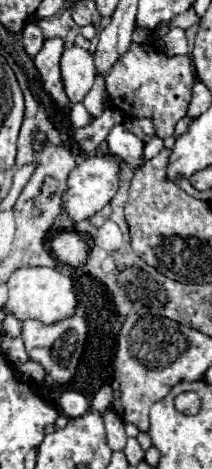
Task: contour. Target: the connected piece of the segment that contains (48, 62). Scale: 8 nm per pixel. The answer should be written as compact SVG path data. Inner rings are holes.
M60 38L44 40L42 50L34 56L34 64L42 76L46 92L62 106L70 106L70 100L64 94L62 78L60 78L60 56L64 52L64 42Z

